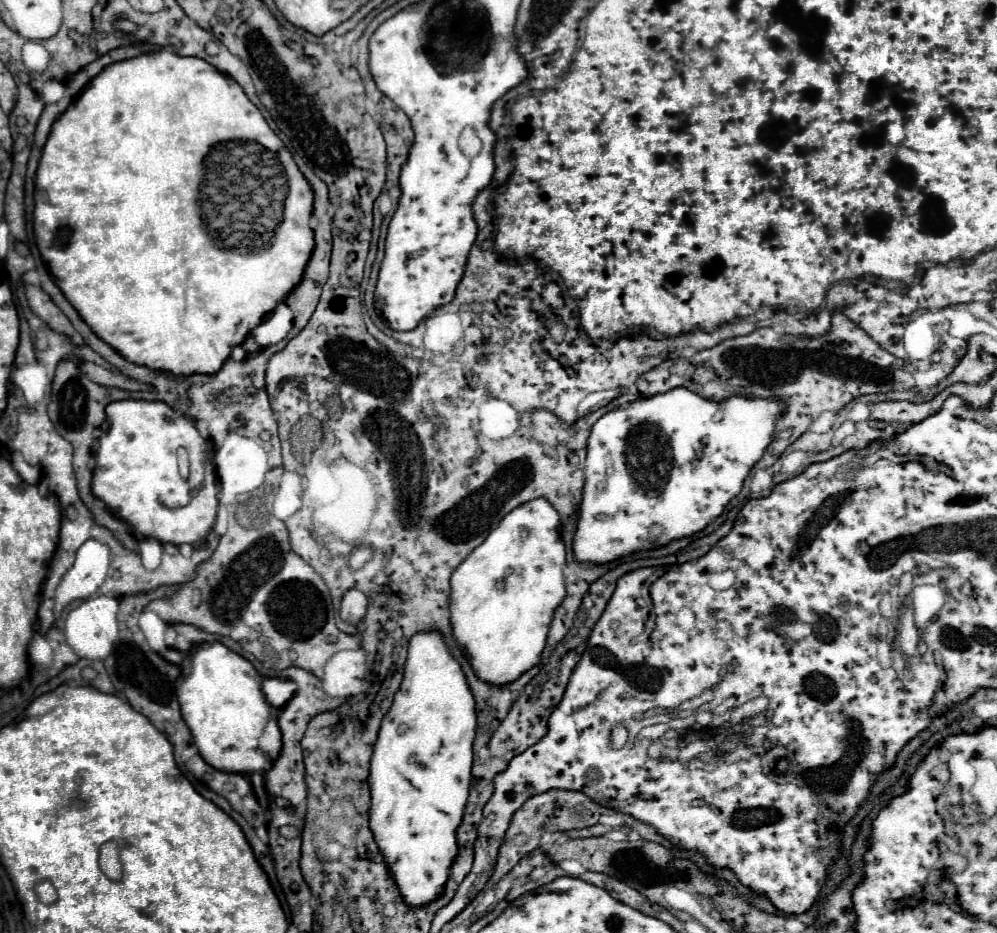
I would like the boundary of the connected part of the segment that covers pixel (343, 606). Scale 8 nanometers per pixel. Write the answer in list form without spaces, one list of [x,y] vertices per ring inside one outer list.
[[[348,589],[340,603],[340,617],[350,625],[358,625],[368,609],[368,597],[358,589]]]

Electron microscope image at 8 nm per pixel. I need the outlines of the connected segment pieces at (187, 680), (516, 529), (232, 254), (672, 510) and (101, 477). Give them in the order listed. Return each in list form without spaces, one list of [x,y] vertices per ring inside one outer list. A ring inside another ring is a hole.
[[[216,641],[196,645],[190,653],[186,653],[180,669],[182,673],[176,681],[180,711],[204,761],[212,767],[220,767],[220,771],[240,771],[244,775],[264,773],[272,765],[272,759],[276,759],[276,751],[280,751],[280,729],[276,723],[278,713],[264,697],[260,683],[262,677],[258,675],[254,665]]]
[[[540,497],[526,501],[512,509],[484,539],[484,543],[478,545],[472,555],[468,555],[468,559],[464,559],[464,563],[460,563],[460,567],[456,567],[452,573],[454,639],[460,643],[472,667],[476,667],[476,675],[480,675],[480,679],[488,679],[488,683],[510,683],[540,661],[554,609],[566,597],[562,573],[566,565],[566,549],[558,525],[560,515],[548,499]],[[498,581],[504,583],[502,589],[498,589]]]
[[[158,49],[158,51],[150,51],[144,55],[138,55],[134,59],[124,59],[124,61],[116,61],[110,63],[108,67],[104,67],[90,83],[88,87],[70,103],[70,107],[56,119],[56,123],[52,123],[50,135],[46,139],[46,145],[42,149],[42,157],[40,157],[40,165],[36,171],[34,191],[34,233],[36,233],[36,245],[40,249],[40,255],[44,261],[48,261],[50,273],[54,283],[60,287],[60,291],[64,293],[64,297],[74,305],[74,309],[80,313],[80,317],[88,323],[88,327],[108,345],[112,345],[122,357],[126,357],[132,363],[156,369],[156,371],[170,371],[174,375],[192,375],[192,373],[204,373],[204,375],[212,375],[212,371],[218,371],[224,363],[224,359],[228,359],[232,347],[240,345],[246,337],[248,331],[254,329],[256,325],[262,323],[262,317],[270,311],[276,309],[276,305],[280,305],[286,297],[288,291],[292,291],[292,287],[296,287],[296,283],[300,283],[300,275],[304,273],[304,263],[308,263],[308,255],[312,253],[312,229],[310,229],[310,217],[312,217],[312,187],[308,187],[308,181],[304,179],[304,175],[300,173],[298,165],[294,163],[290,151],[284,147],[284,143],[278,139],[278,135],[268,127],[266,119],[262,117],[262,113],[256,109],[256,105],[246,97],[246,93],[242,91],[242,87],[230,79],[228,75],[216,71],[216,67],[212,67],[210,63],[206,63],[204,59],[198,57],[182,57],[176,55],[168,49]]]
[[[674,387],[666,393],[658,393],[652,397],[642,397],[636,399],[632,403],[628,403],[626,407],[608,411],[606,415],[602,415],[594,427],[590,429],[590,437],[588,437],[588,447],[586,447],[586,469],[584,469],[584,497],[580,503],[580,519],[578,519],[578,529],[574,535],[574,557],[576,561],[588,561],[588,563],[610,563],[618,557],[630,555],[634,551],[642,551],[642,549],[654,549],[654,547],[662,547],[674,539],[682,539],[688,535],[694,535],[698,531],[702,531],[712,519],[716,519],[724,507],[728,505],[728,501],[732,497],[736,497],[742,489],[744,479],[748,477],[750,469],[762,459],[766,447],[772,443],[774,439],[774,427],[776,421],[786,413],[786,403],[780,397],[730,397],[724,401],[710,401],[704,399],[700,395],[696,395],[690,389],[684,387]]]
[[[122,399],[106,405],[106,431],[98,439],[98,449],[94,453],[96,467],[92,475],[92,493],[102,499],[114,515],[122,517],[138,537],[154,537],[162,543],[182,545],[182,543],[202,543],[216,521],[216,475],[212,453],[206,439],[200,437],[194,423],[176,413],[170,405],[162,401],[138,401],[138,399]],[[184,447],[190,457],[190,475],[182,479],[178,473],[176,451]]]

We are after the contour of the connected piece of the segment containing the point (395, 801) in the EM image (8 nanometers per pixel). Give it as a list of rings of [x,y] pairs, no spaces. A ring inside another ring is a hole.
[[[420,631],[408,641],[404,679],[394,703],[382,719],[370,765],[370,829],[392,871],[394,881],[412,907],[426,905],[440,897],[454,857],[458,855],[456,829],[462,821],[472,767],[472,741],[476,733],[476,701],[466,683],[460,663],[452,657],[440,631]]]

